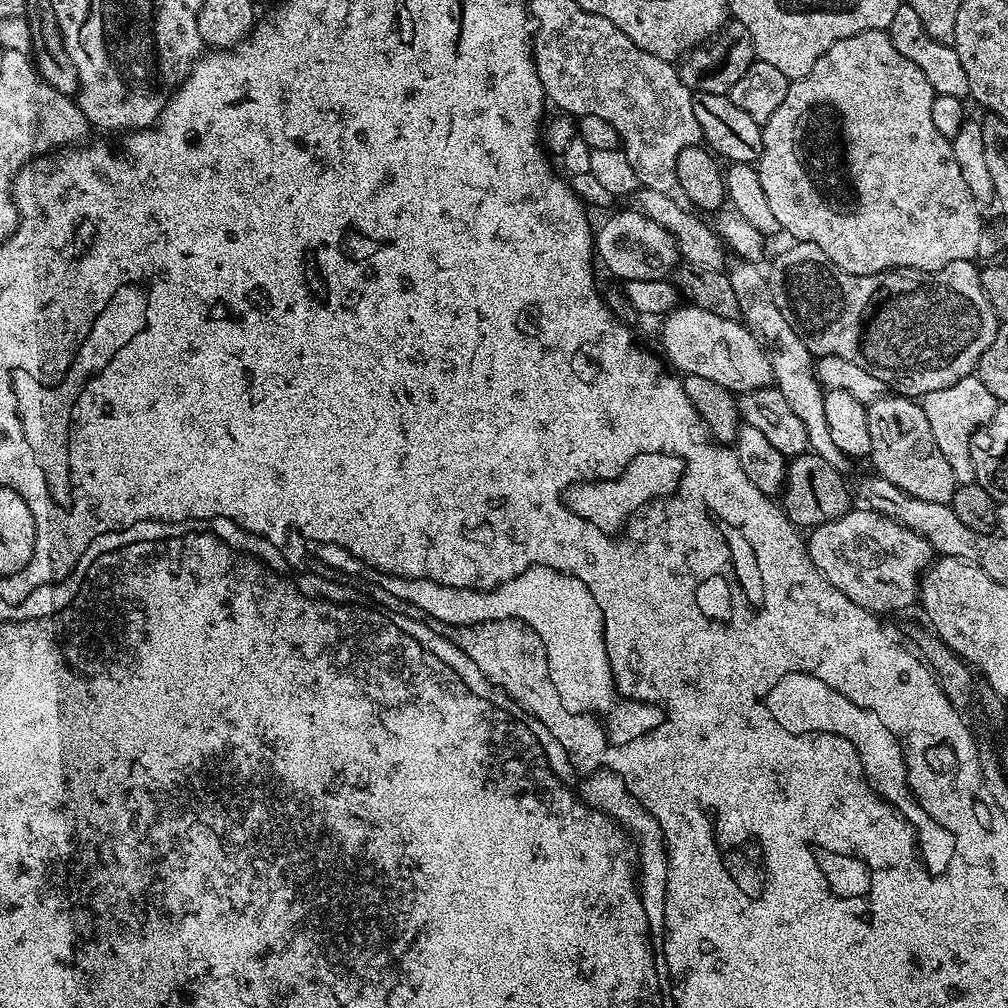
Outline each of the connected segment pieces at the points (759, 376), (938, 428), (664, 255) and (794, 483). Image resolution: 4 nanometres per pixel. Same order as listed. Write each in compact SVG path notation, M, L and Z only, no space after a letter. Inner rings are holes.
M676 307L664 316L664 329L660 332L660 340L664 343L663 355L666 360L668 355L667 363L677 373L710 378L710 382L718 382L718 386L726 386L726 390L734 394L767 388L773 383L771 359L764 345L747 326L740 320L718 318L718 314L710 314L710 310L687 307Z
M975 374L954 382L954 386L946 386L942 390L928 392L922 398L926 422L930 422L930 431L934 434L934 442L938 442L938 450L942 450L946 462L950 462L950 470L954 470L957 485L971 484L976 479L974 462L970 458L970 442L972 435L984 424L994 418L998 402L986 386Z
M639 210L620 212L605 222L594 236L594 252L617 276L620 282L632 279L663 280L677 267L678 249L676 240L665 228L658 226L649 216Z
M814 451L803 452L801 456L791 457L787 461L788 477L784 479L782 489L782 507L793 524L804 530L811 530L820 524L837 520L847 514L854 501L848 493L845 473L839 472L826 458Z

